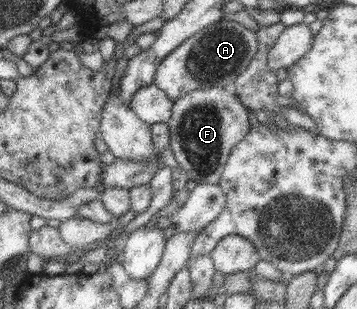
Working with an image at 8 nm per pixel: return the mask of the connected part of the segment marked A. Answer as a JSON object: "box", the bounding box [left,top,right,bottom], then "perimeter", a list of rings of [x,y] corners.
{"box":[152,16,256,102],"perimeter":[[[224,16],[219,22],[206,26],[186,38],[177,48],[164,56],[156,67],[152,83],[172,102],[193,90],[223,83],[231,86],[235,78],[245,71],[256,50],[254,32]]]}

